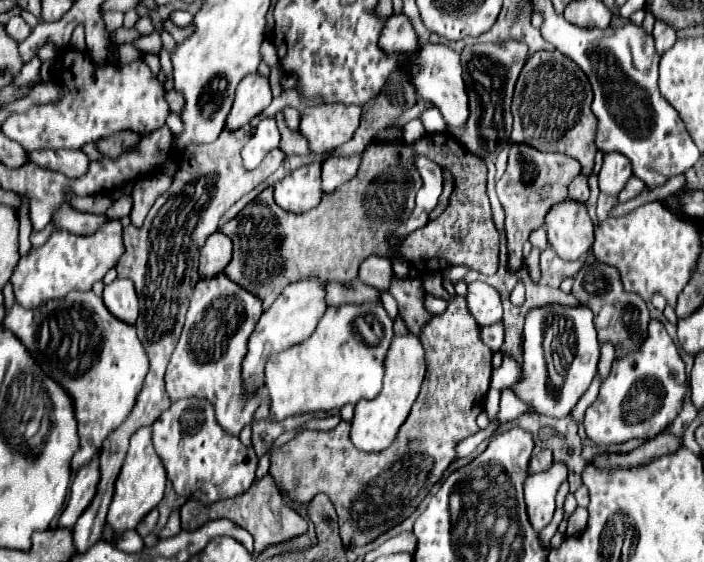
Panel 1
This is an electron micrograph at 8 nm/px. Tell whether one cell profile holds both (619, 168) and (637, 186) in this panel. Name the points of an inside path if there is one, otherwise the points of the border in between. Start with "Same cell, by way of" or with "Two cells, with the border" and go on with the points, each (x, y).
Two cells, with the border (618, 196), (618, 194), (623, 190), (623, 187), (625, 187), (625, 185), (627, 184), (627, 181), (632, 176)

